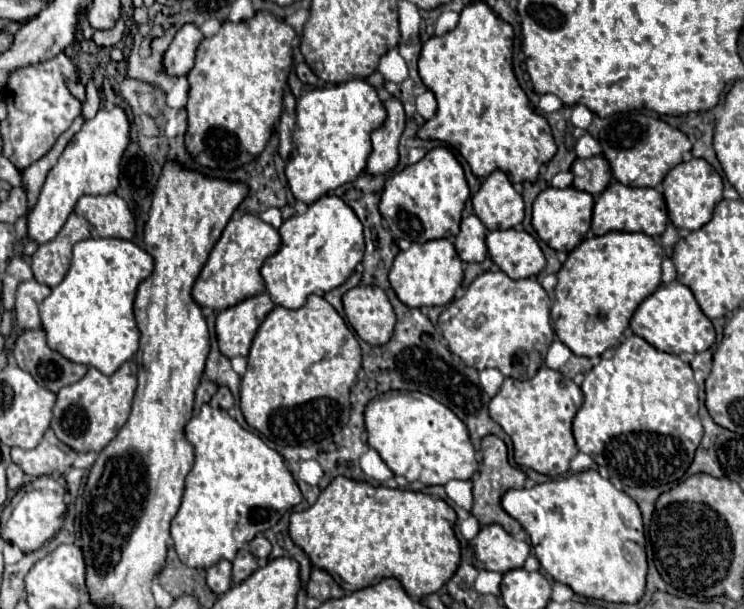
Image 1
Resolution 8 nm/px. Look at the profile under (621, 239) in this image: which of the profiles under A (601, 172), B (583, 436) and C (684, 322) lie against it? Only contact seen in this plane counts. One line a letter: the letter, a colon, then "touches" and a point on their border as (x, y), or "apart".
A: apart
B: touches (618, 344)
C: touches (640, 303)

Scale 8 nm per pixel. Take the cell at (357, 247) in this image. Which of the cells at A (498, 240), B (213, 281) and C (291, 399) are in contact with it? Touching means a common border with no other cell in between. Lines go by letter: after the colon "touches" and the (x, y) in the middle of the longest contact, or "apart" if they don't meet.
A: apart
B: touches (269, 257)
C: touches (301, 305)

